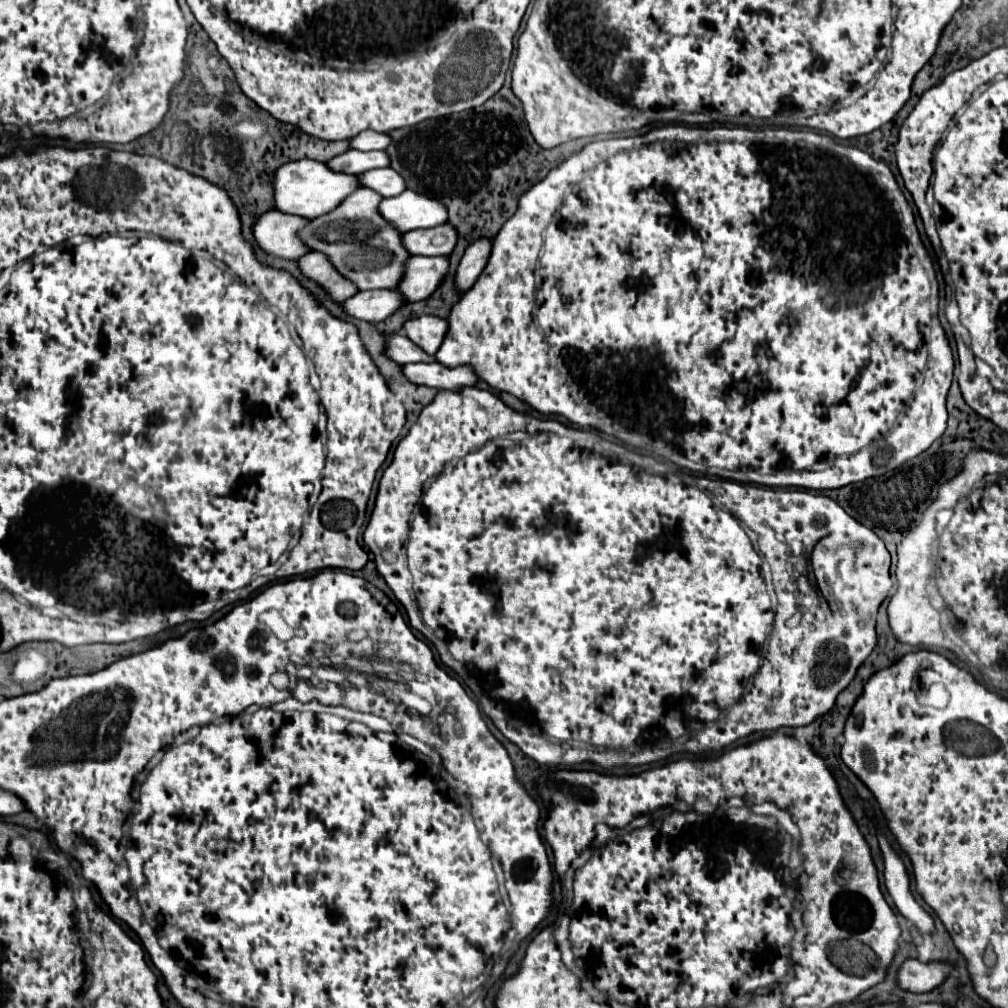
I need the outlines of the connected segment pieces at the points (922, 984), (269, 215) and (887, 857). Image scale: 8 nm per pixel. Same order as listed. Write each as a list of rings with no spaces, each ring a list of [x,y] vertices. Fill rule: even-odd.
[[[905,960],[897,972],[897,986],[917,994],[929,992],[937,988],[949,972],[951,972],[951,964],[947,962],[923,964],[919,960]]]
[[[269,210],[261,214],[253,226],[253,238],[255,244],[269,256],[283,258],[283,260],[295,260],[307,252],[309,248],[303,246],[297,232],[301,226],[305,226],[309,220],[301,216],[283,214],[277,210]]]
[[[883,834],[879,836],[879,844],[881,844],[881,852],[883,852],[883,862],[885,862],[885,886],[889,896],[893,898],[897,910],[911,920],[923,934],[931,934],[933,932],[933,918],[915,902],[911,890],[909,890],[909,876],[905,870],[905,864],[901,862],[901,858],[897,856],[897,852],[889,846],[887,838]]]

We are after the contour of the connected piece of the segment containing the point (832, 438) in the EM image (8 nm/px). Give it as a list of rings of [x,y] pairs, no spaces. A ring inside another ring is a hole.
[[[677,124],[677,126],[665,126],[665,128],[651,130],[643,136],[611,138],[611,140],[599,140],[599,142],[587,144],[581,152],[573,154],[563,164],[553,168],[545,180],[541,180],[531,190],[527,190],[519,200],[517,212],[503,224],[503,228],[495,236],[491,256],[489,256],[479,280],[451,308],[451,314],[447,318],[449,330],[447,330],[445,340],[443,340],[441,348],[437,350],[435,358],[439,364],[443,364],[447,368],[469,364],[479,380],[487,382],[489,386],[493,386],[501,392],[513,394],[515,398],[527,402],[531,408],[535,408],[541,414],[553,414],[553,416],[559,414],[559,416],[565,416],[569,422],[575,422],[581,426],[593,426],[599,432],[611,434],[611,436],[623,440],[625,444],[629,444],[633,448],[641,448],[647,452],[651,450],[653,454],[667,458],[673,464],[687,468],[687,470],[693,470],[693,472],[715,474],[719,478],[727,478],[727,480],[735,480],[735,482],[763,484],[763,486],[779,486],[779,488],[801,486],[801,488],[809,488],[809,490],[833,490],[833,488],[843,488],[847,484],[861,482],[867,478],[877,478],[889,470],[895,470],[903,462],[925,452],[945,432],[945,428],[947,428],[945,398],[947,398],[947,390],[949,390],[951,380],[953,380],[953,354],[951,354],[949,342],[945,338],[945,332],[937,320],[937,310],[939,310],[939,288],[937,288],[931,258],[929,258],[929,254],[927,254],[927,250],[919,238],[915,218],[913,218],[913,208],[905,200],[901,188],[897,186],[897,180],[895,180],[891,168],[885,162],[877,162],[875,158],[871,158],[869,154],[865,154],[853,146],[841,146],[831,136],[817,134],[811,130],[769,128],[763,132],[761,130],[751,132],[745,128],[697,128],[697,126]],[[821,462],[829,464],[829,468],[813,468],[815,464],[821,464]],[[737,470],[755,472],[761,476],[735,476],[735,474],[741,474]]]

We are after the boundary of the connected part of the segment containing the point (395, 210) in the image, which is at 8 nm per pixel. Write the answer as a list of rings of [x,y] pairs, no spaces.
[[[405,190],[393,198],[385,198],[379,202],[377,212],[401,234],[447,222],[447,208],[439,200],[431,200],[411,190]]]

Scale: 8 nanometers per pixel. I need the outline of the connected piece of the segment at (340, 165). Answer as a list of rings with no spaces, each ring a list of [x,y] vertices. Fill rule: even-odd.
[[[347,150],[347,152],[331,158],[327,164],[329,164],[329,170],[337,170],[343,174],[361,174],[365,170],[389,166],[389,156],[385,152]]]

